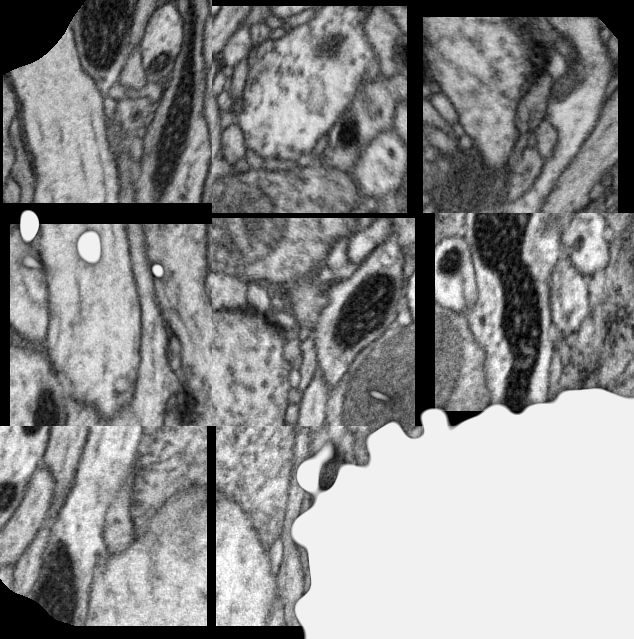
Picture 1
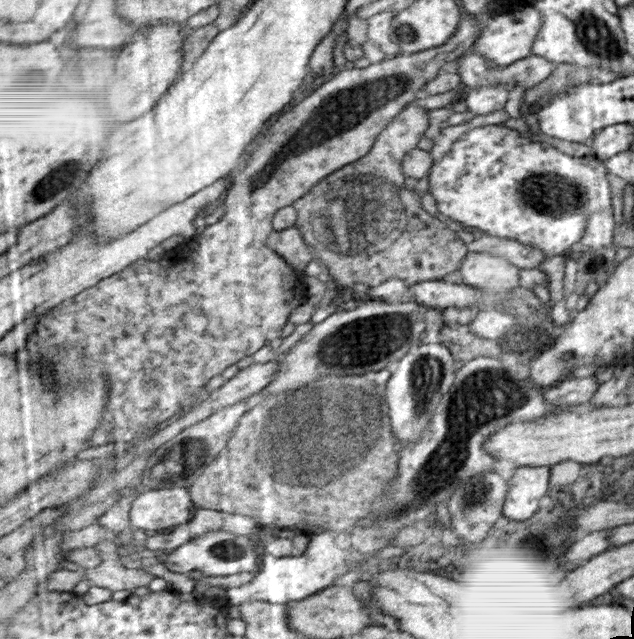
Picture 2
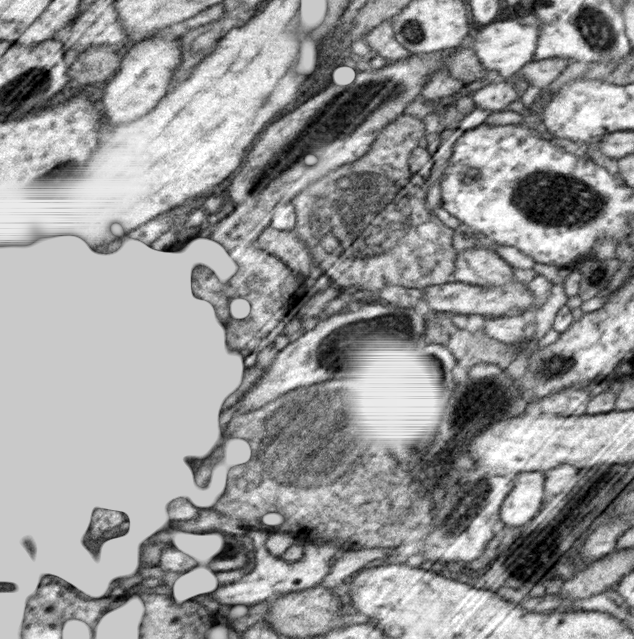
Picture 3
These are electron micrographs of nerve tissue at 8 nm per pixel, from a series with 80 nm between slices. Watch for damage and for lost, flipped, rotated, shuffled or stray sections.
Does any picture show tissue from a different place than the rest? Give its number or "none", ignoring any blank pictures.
none

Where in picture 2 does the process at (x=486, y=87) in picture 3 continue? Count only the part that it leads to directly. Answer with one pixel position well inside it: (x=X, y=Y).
(x=485, y=101)

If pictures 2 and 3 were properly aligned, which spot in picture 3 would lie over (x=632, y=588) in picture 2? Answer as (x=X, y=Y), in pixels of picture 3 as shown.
(x=626, y=595)

